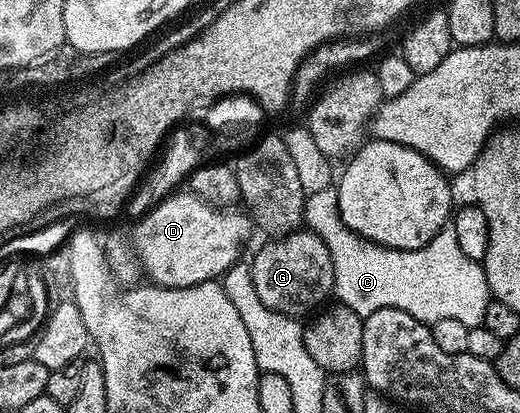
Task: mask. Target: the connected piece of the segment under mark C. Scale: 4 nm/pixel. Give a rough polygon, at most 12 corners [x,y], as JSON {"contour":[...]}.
{"contour":[[332,188],[304,200],[334,294],[358,315],[483,326],[486,272],[451,224],[417,250],[347,230]]}

